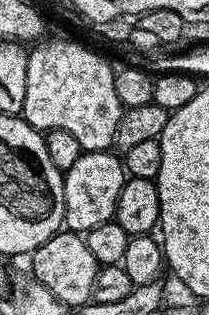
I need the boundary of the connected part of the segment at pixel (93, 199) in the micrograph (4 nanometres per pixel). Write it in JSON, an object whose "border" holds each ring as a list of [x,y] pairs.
{"border":[[[84,151],[74,162],[74,167],[63,170],[64,223],[69,233],[86,234],[94,227],[113,220],[116,215],[118,195],[126,180],[123,160],[112,151]]]}

